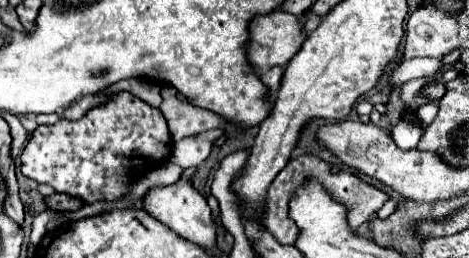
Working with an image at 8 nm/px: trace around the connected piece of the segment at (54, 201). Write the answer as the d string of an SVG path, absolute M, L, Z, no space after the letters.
M55 193L51 197L47 197L47 207L49 209L55 209L55 211L61 211L61 213L67 213L67 211L79 211L85 203L77 197L71 197L71 195L65 195L65 193Z

